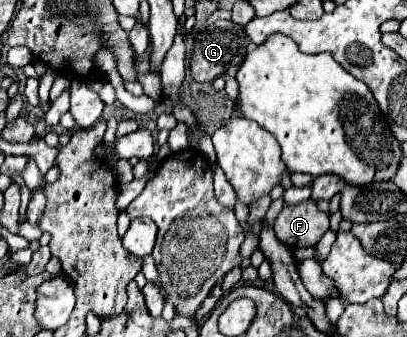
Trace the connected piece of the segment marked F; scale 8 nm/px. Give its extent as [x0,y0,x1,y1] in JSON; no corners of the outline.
[273,201,329,249]

